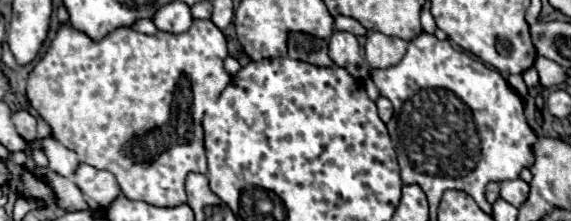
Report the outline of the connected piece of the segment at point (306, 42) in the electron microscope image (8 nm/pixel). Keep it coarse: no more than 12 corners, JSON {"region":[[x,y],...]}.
{"region":[[304,33],[288,37],[288,57],[334,67],[328,41]]}

